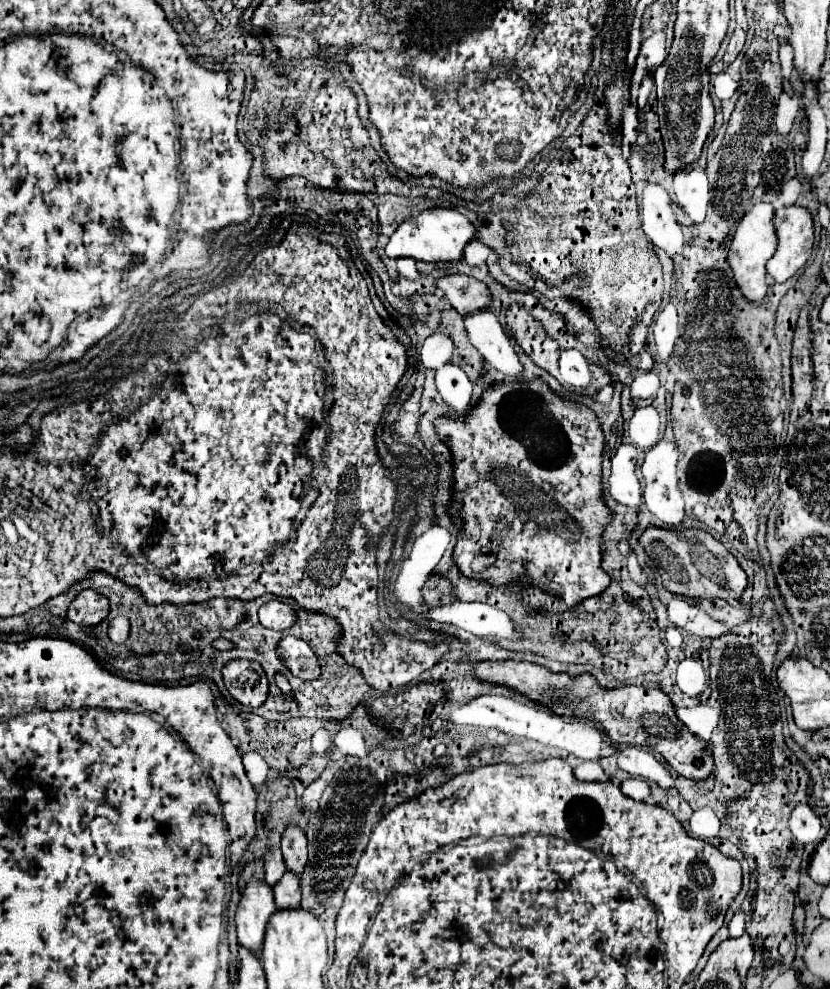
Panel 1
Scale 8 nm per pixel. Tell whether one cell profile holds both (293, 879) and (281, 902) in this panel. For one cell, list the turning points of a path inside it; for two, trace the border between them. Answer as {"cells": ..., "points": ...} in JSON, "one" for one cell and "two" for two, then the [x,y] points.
{"cells":"one","points":[[281,900]]}

